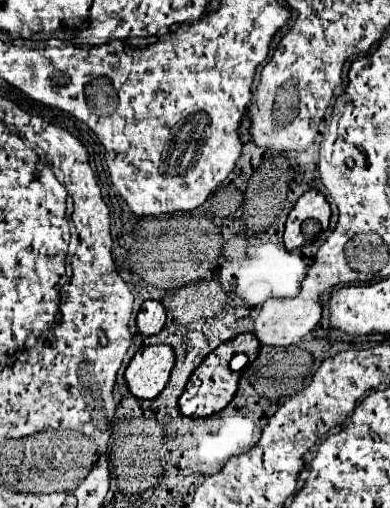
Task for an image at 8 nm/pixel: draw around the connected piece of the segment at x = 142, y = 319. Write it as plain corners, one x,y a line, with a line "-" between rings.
145,301
137,315
137,327
143,335
157,335
165,325
167,313
159,301

